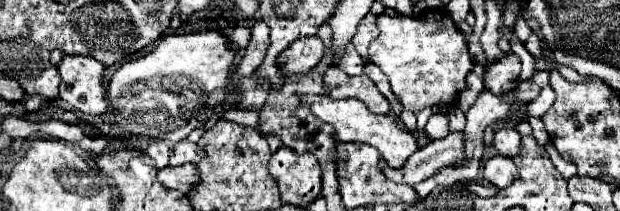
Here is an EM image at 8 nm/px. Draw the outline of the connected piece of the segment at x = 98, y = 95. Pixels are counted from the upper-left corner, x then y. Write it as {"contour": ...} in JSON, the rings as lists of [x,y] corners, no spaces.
{"contour":[[[64,56],[58,66],[62,76],[60,98],[84,114],[100,116],[108,112],[104,86],[104,66],[90,56]]]}

